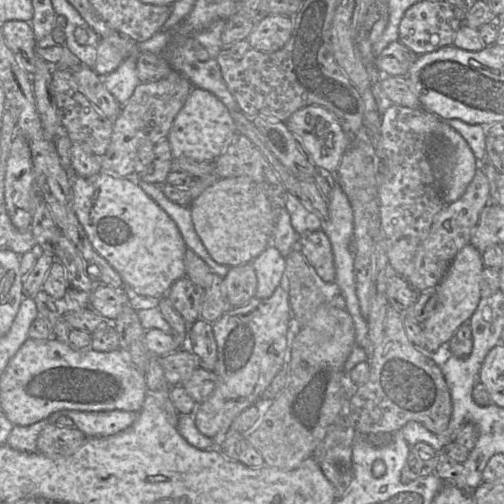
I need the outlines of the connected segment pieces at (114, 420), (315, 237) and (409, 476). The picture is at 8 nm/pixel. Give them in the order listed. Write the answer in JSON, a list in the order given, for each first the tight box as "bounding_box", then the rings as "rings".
[{"bounding_box":[48,410,138,438],"rings":[[[61,410],[48,418],[52,423],[56,423],[59,416],[67,416],[74,421],[75,427],[87,437],[96,438],[111,436],[127,429],[135,422],[137,414],[138,412],[121,410],[97,412]]]},{"bounding_box":[298,230,335,282],"rings":[[[323,230],[299,235],[298,248],[324,282],[335,281],[332,247]]]},{"bounding_box":[401,442,438,484],"rings":[[[425,442],[412,446],[407,462],[401,471],[401,482],[407,484],[419,477],[435,473],[438,454],[438,451]]]}]

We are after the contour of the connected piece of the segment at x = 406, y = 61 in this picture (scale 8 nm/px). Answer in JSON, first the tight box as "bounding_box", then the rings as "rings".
{"bounding_box":[374,41,417,76],"rings":[[[394,41],[374,59],[374,65],[383,76],[404,76],[417,56],[400,41]]]}

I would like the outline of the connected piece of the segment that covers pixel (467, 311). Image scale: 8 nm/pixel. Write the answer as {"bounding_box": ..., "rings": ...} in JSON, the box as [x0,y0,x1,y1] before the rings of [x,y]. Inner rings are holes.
{"bounding_box":[423,244,483,355],"rings":[[[466,244],[456,254],[443,279],[436,286],[438,296],[436,309],[423,322],[424,351],[426,353],[442,355],[455,331],[463,323],[468,323],[481,299],[480,278],[483,268],[481,253],[472,244]]]}

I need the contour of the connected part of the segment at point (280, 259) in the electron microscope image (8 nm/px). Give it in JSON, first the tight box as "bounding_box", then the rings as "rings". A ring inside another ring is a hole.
{"bounding_box":[251,244,286,298],"rings":[[[270,244],[251,263],[257,277],[255,297],[269,298],[280,286],[286,268],[286,258]]]}

